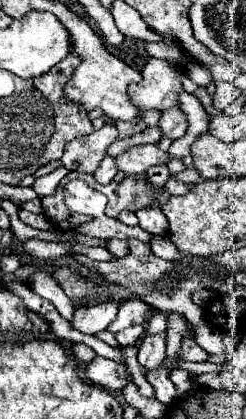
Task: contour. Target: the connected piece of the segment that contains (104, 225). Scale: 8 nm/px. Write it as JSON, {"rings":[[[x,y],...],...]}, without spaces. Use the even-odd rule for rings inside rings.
{"rings":[[[108,216],[94,218],[92,222],[78,226],[76,232],[90,234],[90,236],[96,236],[96,238],[102,238],[102,240],[110,240],[110,238],[120,238],[120,240],[140,238],[144,244],[150,244],[150,240],[152,240],[152,234],[148,234],[148,232],[142,230],[140,226],[130,228],[130,226],[122,224],[120,220],[116,220],[116,218],[108,218]]]}

